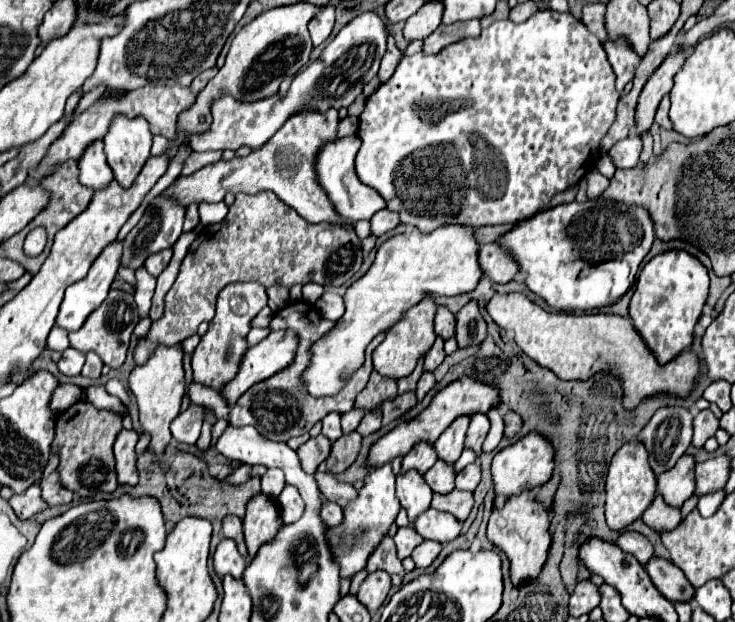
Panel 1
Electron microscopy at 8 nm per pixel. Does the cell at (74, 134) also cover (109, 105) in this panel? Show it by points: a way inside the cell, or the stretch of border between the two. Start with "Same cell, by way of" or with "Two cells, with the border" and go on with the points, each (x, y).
Same cell, by way of (93, 131)

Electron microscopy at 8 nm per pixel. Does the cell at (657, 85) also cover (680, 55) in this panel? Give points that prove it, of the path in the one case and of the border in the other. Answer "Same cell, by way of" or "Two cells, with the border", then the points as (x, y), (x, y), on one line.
Same cell, by way of (668, 71)

